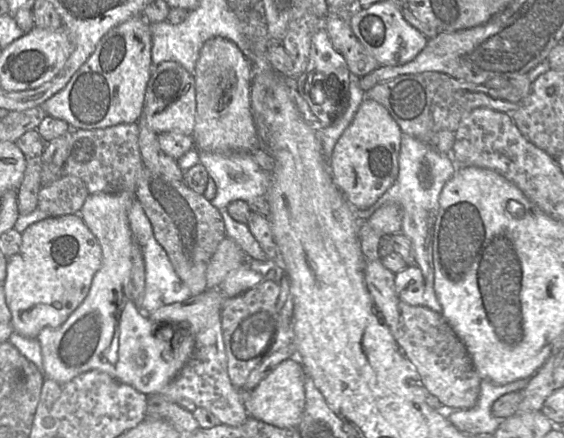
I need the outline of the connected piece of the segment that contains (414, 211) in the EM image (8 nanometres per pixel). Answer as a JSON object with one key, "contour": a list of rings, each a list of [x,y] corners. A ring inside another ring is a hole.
{"contour":[[[402,133],[398,175],[392,186],[370,207],[354,209],[359,221],[368,221],[373,213],[386,203],[398,203],[403,209],[401,233],[411,242],[416,264],[424,277],[423,306],[441,313],[442,307],[434,290],[433,234],[439,209],[439,196],[445,183],[456,173],[457,167],[450,154],[435,150],[432,144],[423,143]]]}

